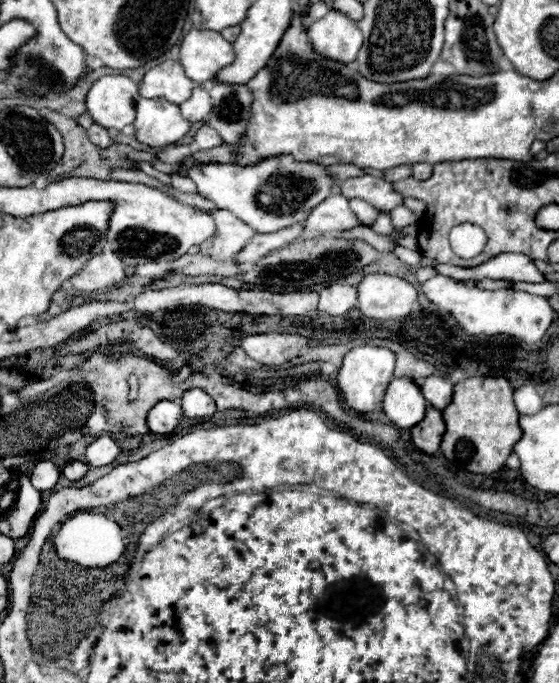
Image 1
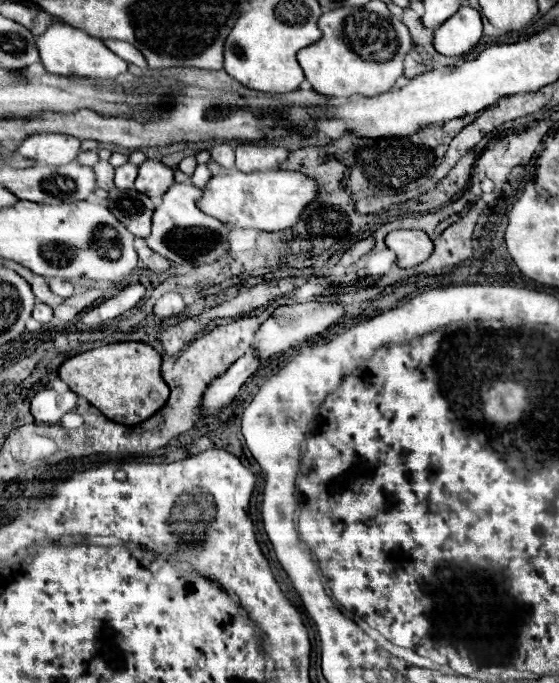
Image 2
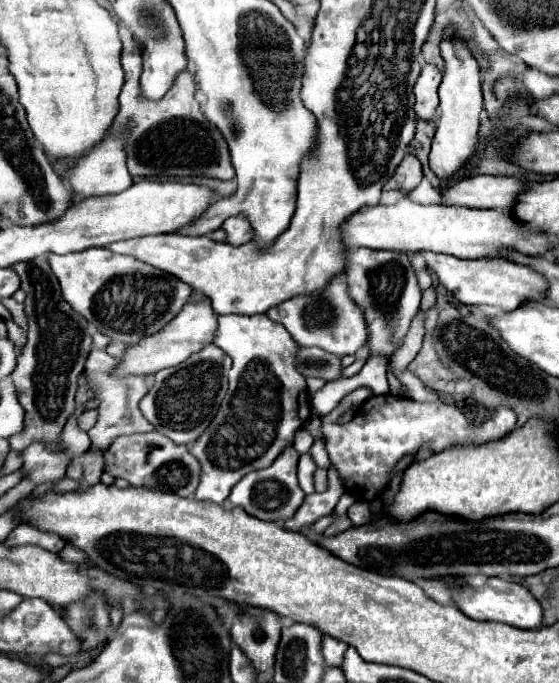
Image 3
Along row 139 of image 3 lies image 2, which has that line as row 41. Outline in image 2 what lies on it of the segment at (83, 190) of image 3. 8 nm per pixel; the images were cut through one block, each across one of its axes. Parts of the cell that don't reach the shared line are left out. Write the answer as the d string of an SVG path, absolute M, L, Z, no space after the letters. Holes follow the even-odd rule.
M104 40L106 42L106 46L114 52L114 54L118 54L122 60L126 60L128 64L136 64L136 66L140 66L140 68L146 68L148 64L146 64L146 60L144 60L144 56L142 56L142 52L138 50L138 48L134 48L132 44L128 44L128 42L122 42L122 40Z

